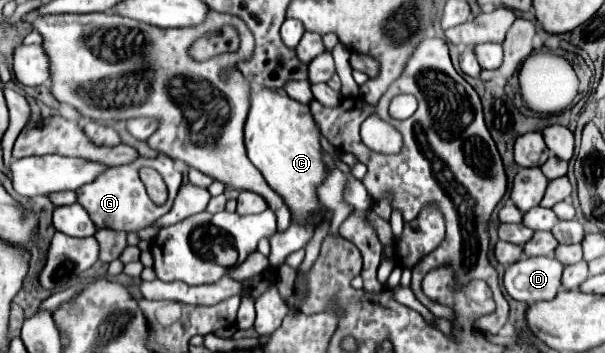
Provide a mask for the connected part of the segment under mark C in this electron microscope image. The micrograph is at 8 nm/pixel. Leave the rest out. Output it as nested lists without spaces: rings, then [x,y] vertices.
[[[254,87],[250,97],[252,105],[244,127],[250,161],[260,169],[266,183],[282,195],[296,223],[314,223],[314,227],[318,227],[324,221],[326,207],[318,201],[316,189],[328,177],[328,167],[322,159],[320,129],[308,113],[308,105],[290,99],[284,91],[266,87]]]

